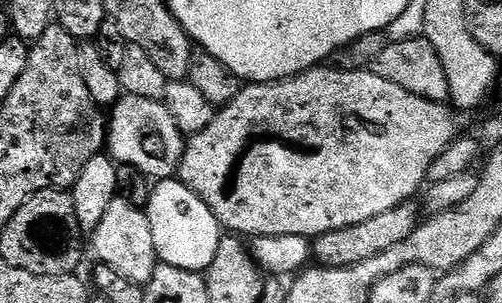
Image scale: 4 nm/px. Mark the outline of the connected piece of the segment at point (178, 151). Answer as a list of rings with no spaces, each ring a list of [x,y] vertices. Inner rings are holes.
[[[123,94],[108,115],[108,151],[119,164],[135,167],[151,180],[175,178],[182,163],[184,136],[161,101]]]

